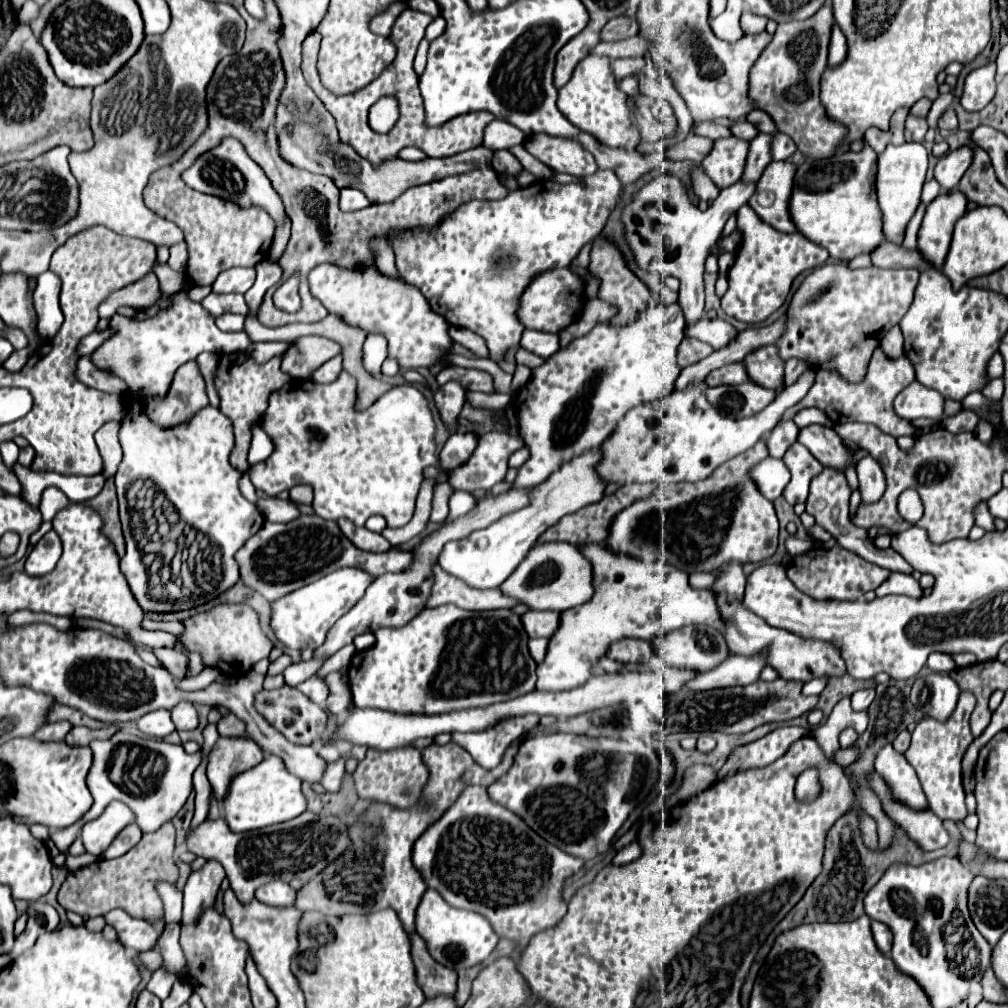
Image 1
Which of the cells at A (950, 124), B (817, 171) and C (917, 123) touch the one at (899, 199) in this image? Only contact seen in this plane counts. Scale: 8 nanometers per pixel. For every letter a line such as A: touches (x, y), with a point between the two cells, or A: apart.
A: apart
B: touches (877, 199)
C: touches (914, 141)

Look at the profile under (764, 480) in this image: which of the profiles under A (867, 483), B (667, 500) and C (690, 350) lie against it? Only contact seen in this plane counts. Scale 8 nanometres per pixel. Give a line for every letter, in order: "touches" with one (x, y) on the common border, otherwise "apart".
A: apart
B: touches (755, 481)
C: apart

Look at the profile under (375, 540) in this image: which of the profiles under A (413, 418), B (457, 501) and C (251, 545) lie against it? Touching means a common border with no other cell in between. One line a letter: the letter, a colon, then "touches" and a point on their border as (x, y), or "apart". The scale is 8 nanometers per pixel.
A: touches (351, 522)
B: apart
C: touches (355, 545)

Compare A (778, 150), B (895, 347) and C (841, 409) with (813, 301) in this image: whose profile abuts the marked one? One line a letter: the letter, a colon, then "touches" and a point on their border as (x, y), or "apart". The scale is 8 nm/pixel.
A: apart
B: touches (886, 332)
C: touches (844, 376)

